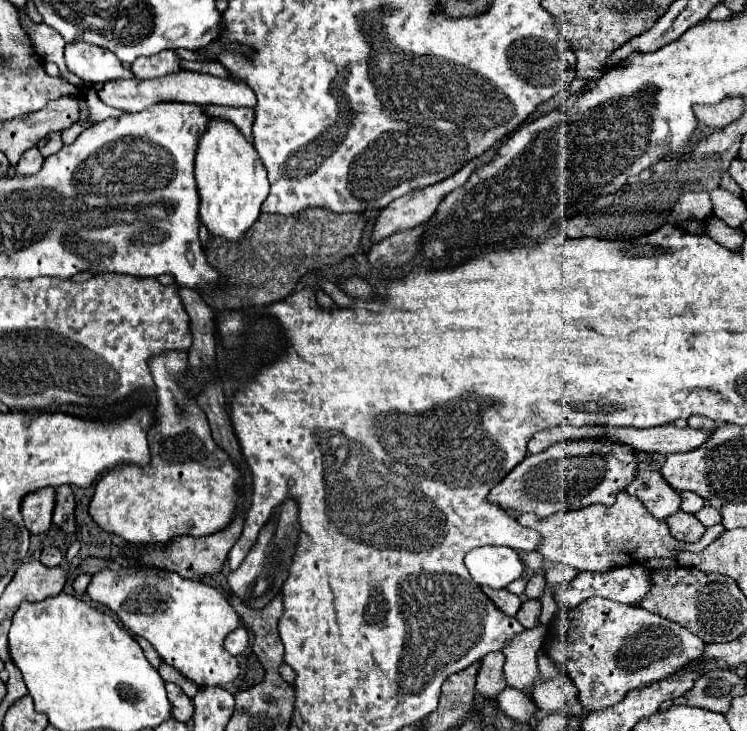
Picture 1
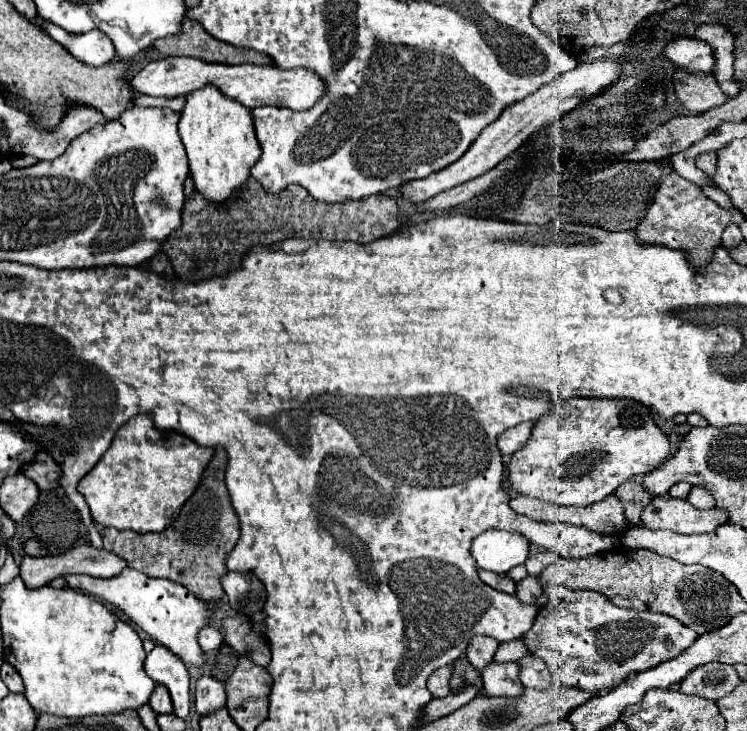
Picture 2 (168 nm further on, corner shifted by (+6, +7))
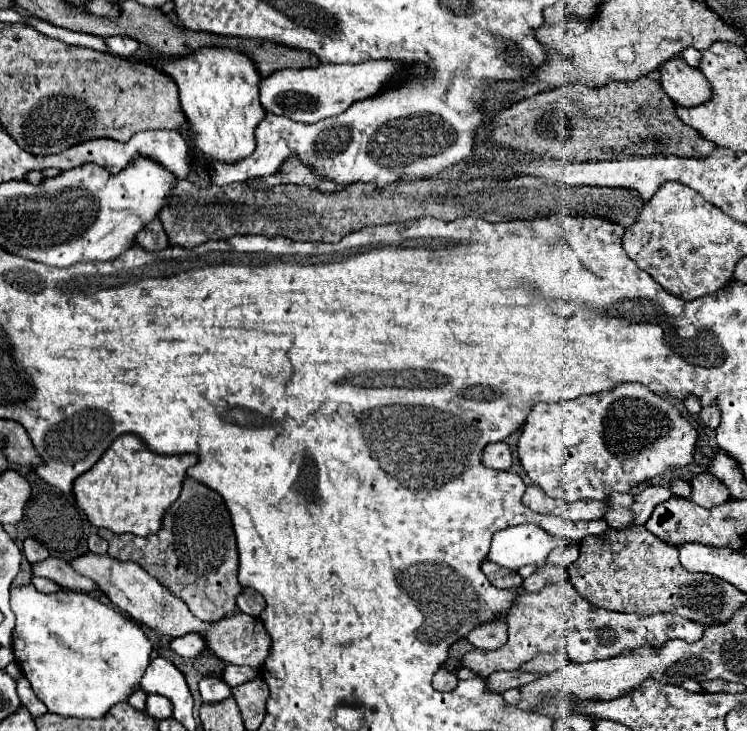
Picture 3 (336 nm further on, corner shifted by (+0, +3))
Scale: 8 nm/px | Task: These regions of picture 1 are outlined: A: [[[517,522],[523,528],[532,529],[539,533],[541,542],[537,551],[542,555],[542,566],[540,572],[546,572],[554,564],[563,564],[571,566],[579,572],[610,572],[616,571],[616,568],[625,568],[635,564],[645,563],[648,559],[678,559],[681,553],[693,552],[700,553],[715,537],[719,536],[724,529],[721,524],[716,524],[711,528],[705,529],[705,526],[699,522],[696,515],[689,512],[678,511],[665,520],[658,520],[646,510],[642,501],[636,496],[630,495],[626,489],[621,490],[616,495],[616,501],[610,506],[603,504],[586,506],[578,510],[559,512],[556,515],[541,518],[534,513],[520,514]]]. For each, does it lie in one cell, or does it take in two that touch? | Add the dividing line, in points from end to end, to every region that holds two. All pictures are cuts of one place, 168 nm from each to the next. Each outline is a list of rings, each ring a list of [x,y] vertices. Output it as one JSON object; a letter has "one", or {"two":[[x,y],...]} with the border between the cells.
{"A":{"two":[[665,520],[669,531],[682,541],[696,541],[705,529]]}}

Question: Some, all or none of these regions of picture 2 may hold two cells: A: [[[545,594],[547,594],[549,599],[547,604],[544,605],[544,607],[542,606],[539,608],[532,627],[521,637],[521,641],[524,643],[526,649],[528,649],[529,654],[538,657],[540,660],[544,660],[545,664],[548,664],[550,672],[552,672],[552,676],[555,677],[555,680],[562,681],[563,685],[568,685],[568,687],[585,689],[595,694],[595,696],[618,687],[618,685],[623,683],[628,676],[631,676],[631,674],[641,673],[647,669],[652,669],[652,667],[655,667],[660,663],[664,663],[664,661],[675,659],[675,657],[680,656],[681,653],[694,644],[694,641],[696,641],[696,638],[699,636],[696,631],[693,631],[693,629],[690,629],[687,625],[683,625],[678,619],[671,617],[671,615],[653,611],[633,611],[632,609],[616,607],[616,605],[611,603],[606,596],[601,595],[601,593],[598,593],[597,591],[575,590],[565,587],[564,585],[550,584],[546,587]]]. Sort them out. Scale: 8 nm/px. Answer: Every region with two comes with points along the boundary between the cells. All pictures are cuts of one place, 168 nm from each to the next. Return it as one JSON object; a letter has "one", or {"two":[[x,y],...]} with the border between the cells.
{"A":"one"}

